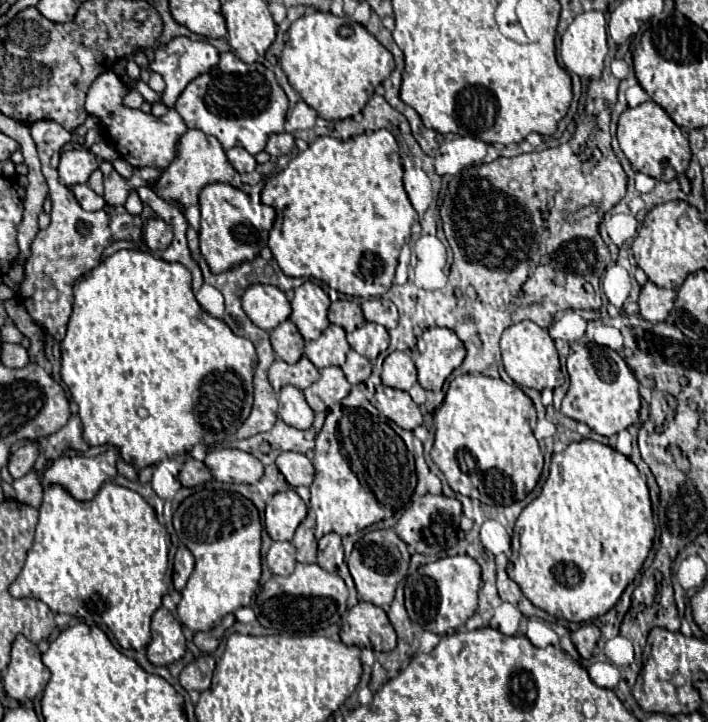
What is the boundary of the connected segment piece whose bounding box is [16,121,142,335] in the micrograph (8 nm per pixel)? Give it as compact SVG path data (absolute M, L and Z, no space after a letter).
M36 121L32 125L32 139L38 147L42 175L46 177L46 183L50 187L52 221L50 221L48 229L38 231L38 235L32 243L32 255L26 261L26 277L20 287L20 295L16 295L16 297L20 303L24 303L26 311L36 321L36 325L44 327L50 335L54 335L70 319L72 303L74 303L74 297L72 297L74 281L102 263L102 251L110 243L120 241L120 239L138 241L142 237L142 227L138 227L136 221L142 221L142 219L136 215L130 215L124 207L106 205L104 209L100 209L96 213L84 211L80 207L72 189L58 181L58 171L54 167L54 161L58 159L60 149L72 139L72 133L68 133L60 123Z

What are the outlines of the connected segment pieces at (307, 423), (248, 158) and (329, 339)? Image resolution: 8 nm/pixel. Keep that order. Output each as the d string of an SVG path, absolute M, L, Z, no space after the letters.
M286 385L278 393L278 417L296 427L296 429L310 429L314 421L314 411L308 407L304 393L294 385Z
M232 147L228 151L228 159L232 163L232 167L238 171L238 173L248 173L248 171L254 171L256 169L256 159L254 155L250 155L246 149L242 147Z
M330 325L318 339L306 341L304 355L318 367L324 369L331 365L342 366L350 351L346 341L346 331L338 325Z

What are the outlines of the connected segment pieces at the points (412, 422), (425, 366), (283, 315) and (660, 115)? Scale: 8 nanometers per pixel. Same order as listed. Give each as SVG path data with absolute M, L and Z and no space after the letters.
M382 387L374 395L372 403L382 415L386 415L390 421L394 421L402 429L416 429L418 425L422 425L420 407L412 401L412 397L406 391Z
M430 327L417 339L417 380L428 391L440 391L446 377L464 361L464 343L446 327Z
M250 285L242 295L242 309L254 325L272 331L290 317L290 301L274 285Z
M646 101L634 109L626 109L618 119L618 143L634 171L646 173L658 181L672 181L688 169L690 145L682 129L668 117L668 113L654 101Z

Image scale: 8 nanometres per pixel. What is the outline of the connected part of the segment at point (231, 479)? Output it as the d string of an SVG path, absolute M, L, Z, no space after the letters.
M214 449L206 453L206 467L222 483L258 483L262 463L252 453L240 449Z

